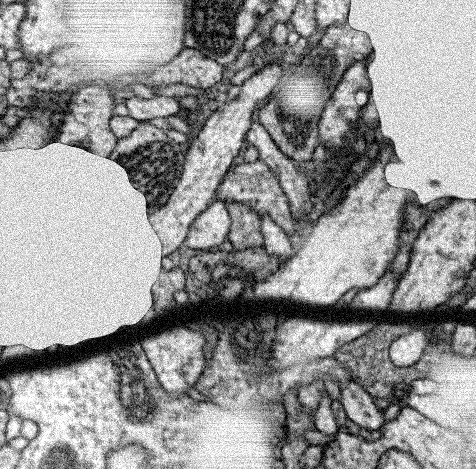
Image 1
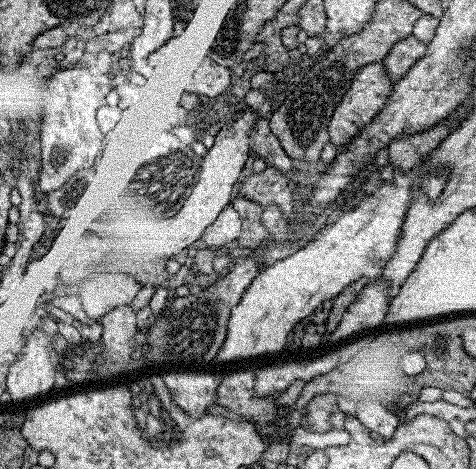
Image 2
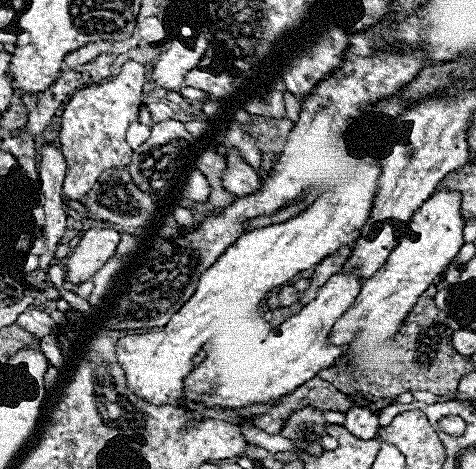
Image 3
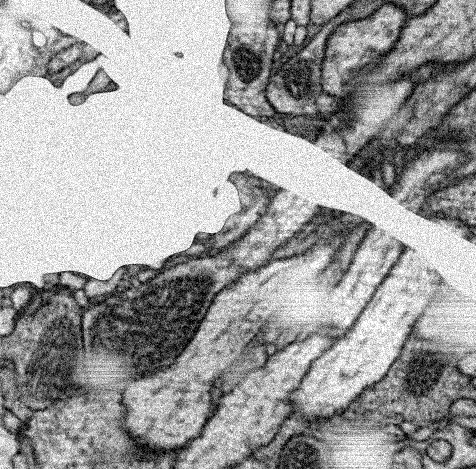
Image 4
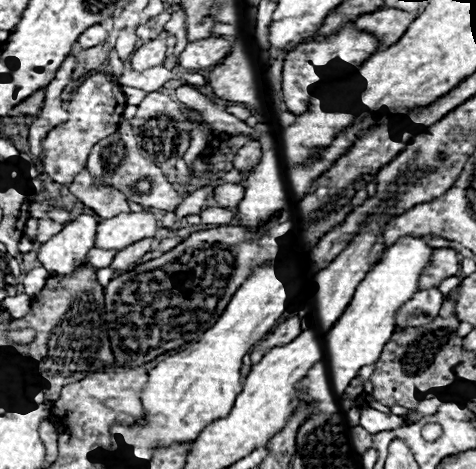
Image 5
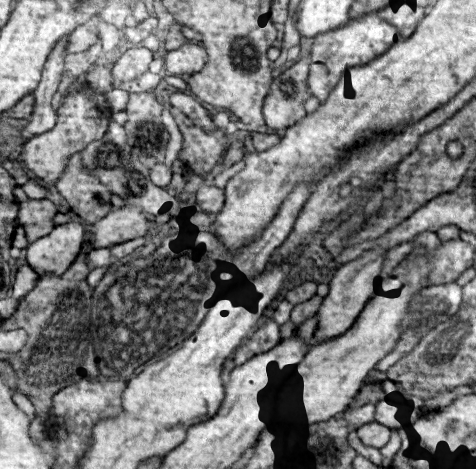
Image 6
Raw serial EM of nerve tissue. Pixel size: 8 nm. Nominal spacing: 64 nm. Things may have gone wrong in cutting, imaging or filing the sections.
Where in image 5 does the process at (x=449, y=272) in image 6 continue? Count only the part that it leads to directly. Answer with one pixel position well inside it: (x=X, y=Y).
(x=446, y=266)

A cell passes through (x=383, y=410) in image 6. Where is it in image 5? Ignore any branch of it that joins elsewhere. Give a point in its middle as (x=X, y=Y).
(x=372, y=420)

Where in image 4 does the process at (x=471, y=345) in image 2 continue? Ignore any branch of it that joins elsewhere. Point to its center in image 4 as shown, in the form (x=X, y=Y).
(x=475, y=364)

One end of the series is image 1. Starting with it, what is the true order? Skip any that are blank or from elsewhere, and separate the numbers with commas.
1, 2, 3, 4, 5, 6

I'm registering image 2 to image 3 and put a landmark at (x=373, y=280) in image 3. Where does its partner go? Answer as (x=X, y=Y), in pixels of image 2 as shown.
(x=391, y=308)

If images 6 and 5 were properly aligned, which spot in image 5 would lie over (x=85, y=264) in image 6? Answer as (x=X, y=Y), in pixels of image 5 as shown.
(x=97, y=260)

